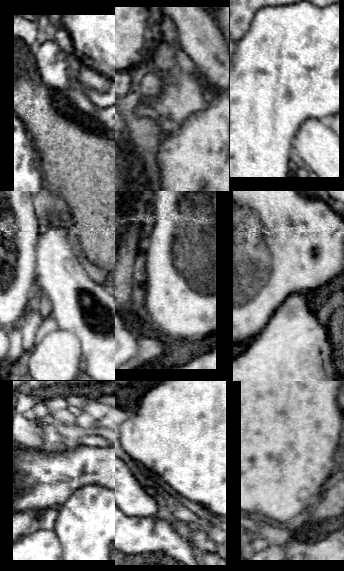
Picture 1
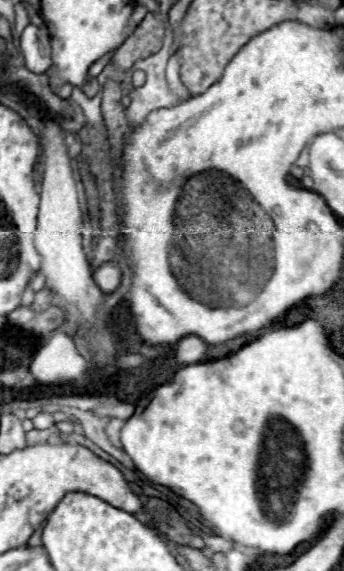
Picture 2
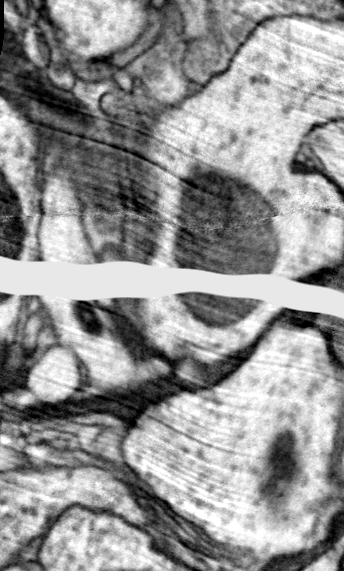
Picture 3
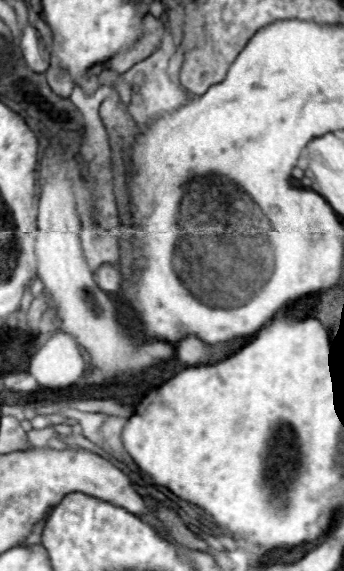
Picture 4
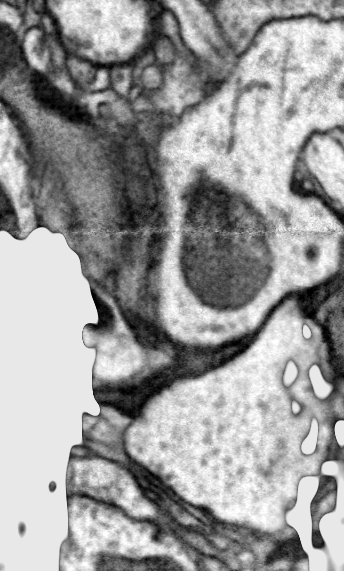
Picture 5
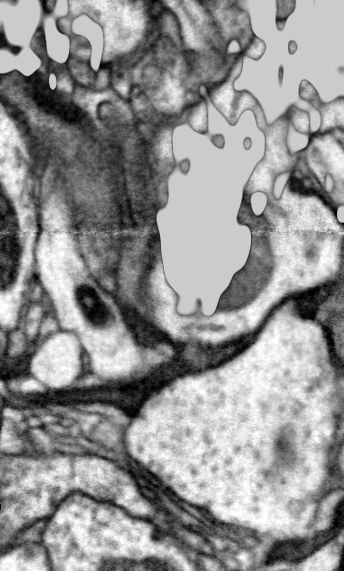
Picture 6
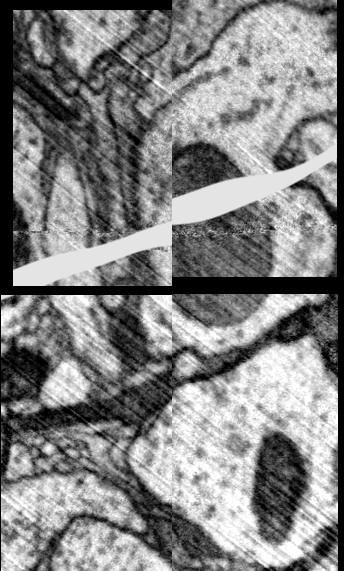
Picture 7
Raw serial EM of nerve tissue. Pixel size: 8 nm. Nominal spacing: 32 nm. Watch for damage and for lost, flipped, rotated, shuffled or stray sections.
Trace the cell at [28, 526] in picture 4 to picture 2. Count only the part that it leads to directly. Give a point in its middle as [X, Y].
[2, 501]

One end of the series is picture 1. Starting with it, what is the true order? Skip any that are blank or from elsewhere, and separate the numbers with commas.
1, 5, 6, 3, 4, 7, 2

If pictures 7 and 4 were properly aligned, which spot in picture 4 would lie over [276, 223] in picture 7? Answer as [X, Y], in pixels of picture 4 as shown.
[280, 225]

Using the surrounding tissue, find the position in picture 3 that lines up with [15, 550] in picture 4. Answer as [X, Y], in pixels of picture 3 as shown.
[11, 568]

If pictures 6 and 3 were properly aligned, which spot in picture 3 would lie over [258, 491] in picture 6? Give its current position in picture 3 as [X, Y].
[255, 508]

